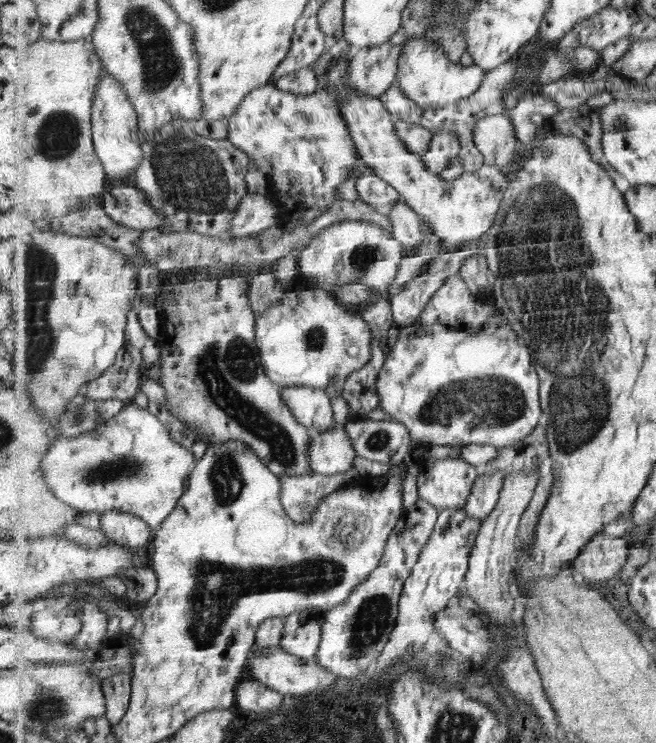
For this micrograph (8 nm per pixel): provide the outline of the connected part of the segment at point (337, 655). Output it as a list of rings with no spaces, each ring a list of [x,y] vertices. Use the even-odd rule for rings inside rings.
[[[419,498],[399,519],[389,537],[379,567],[371,572],[365,582],[355,587],[351,596],[341,605],[327,611],[325,624],[322,626],[322,642],[315,657],[319,666],[327,672],[341,676],[341,680],[347,680],[361,676],[365,670],[374,669],[397,626],[399,602],[406,580],[411,576],[423,546],[429,542],[439,514],[435,505]]]

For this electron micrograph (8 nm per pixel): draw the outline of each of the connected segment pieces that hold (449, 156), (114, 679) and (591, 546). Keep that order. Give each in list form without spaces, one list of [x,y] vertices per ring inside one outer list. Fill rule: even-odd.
[[[443,130],[443,132],[437,132],[433,135],[431,146],[423,155],[423,162],[427,164],[429,172],[440,174],[455,162],[455,158],[460,156],[461,151],[459,136],[455,136],[453,132]]]
[[[115,673],[103,681],[105,699],[107,699],[106,718],[111,726],[121,723],[130,707],[132,697],[131,673]]]
[[[599,533],[587,543],[575,559],[574,567],[585,578],[585,582],[599,587],[616,576],[627,562],[629,548],[627,540],[622,537],[611,538],[604,533]]]

